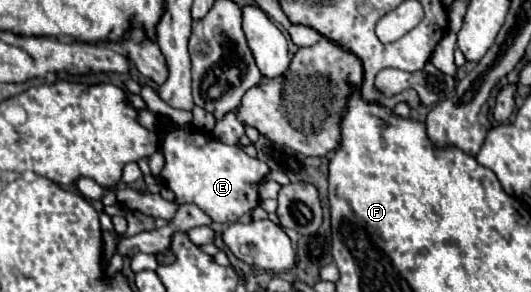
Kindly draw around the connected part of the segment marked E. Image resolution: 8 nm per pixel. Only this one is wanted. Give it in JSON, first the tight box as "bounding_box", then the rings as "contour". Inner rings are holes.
{"bounding_box":[160,120,272,224],"contour":[[[172,120],[162,124],[162,134],[160,150],[164,154],[164,168],[160,178],[174,192],[178,204],[196,204],[212,218],[212,222],[220,224],[236,222],[260,204],[258,188],[272,172],[266,162],[252,158],[240,146],[224,144],[194,126],[180,128]]]}

